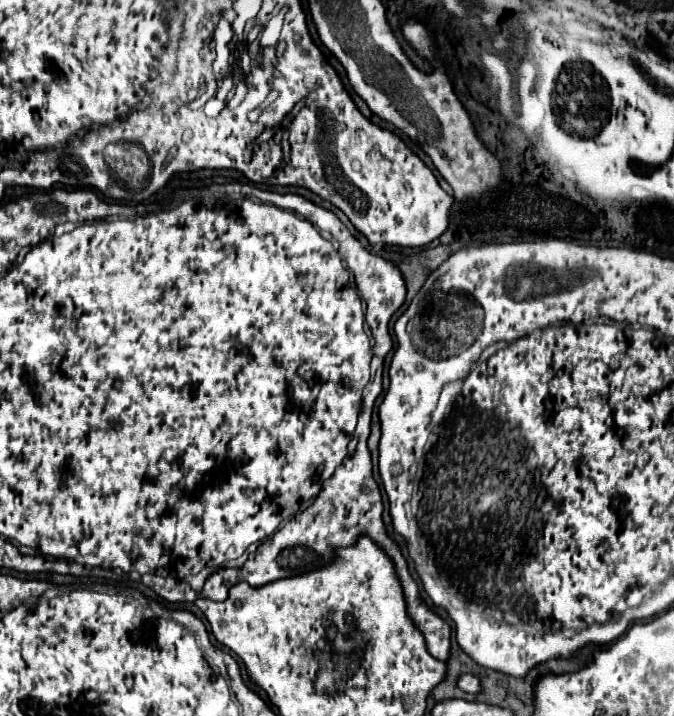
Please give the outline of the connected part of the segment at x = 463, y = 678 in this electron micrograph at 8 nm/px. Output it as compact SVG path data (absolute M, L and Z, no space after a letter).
M464 673L464 675L460 675L460 679L458 679L458 687L460 687L462 691L466 691L466 693L470 693L470 691L478 693L478 691L480 691L480 681L478 681L478 677L474 677L474 675L470 675L470 673Z

